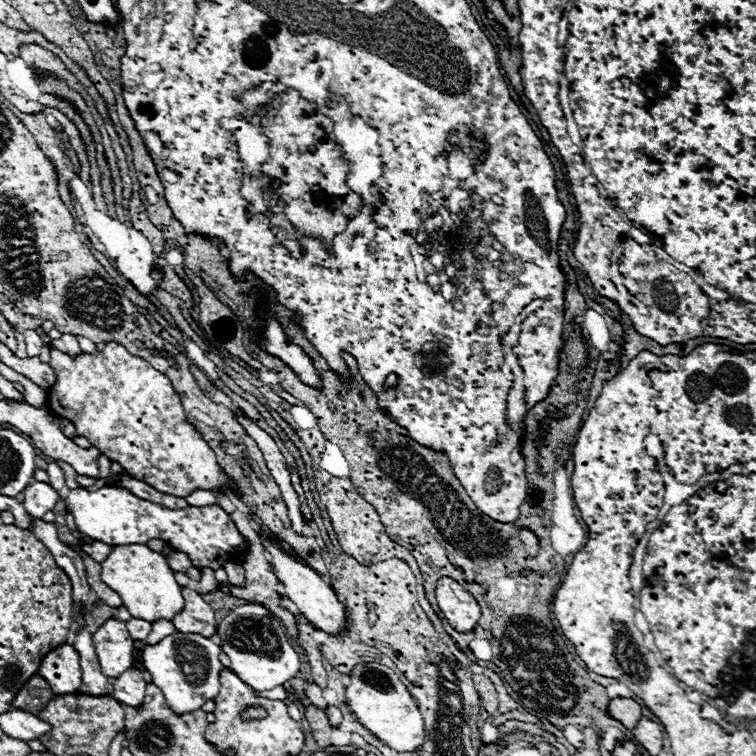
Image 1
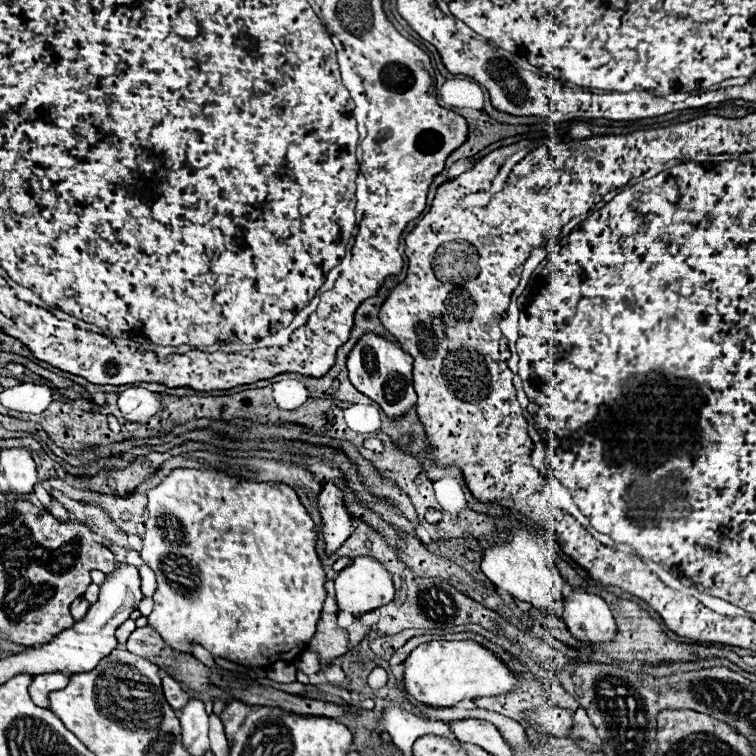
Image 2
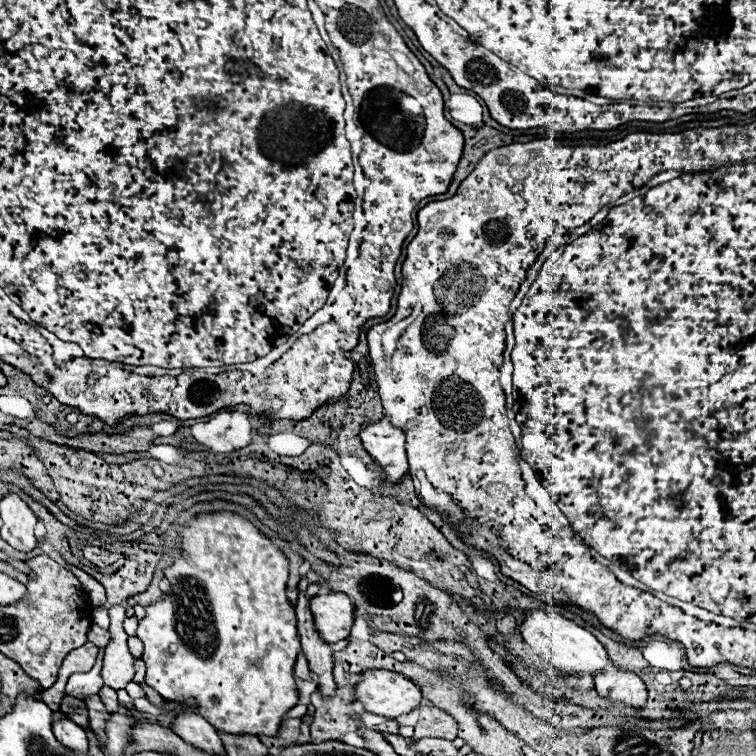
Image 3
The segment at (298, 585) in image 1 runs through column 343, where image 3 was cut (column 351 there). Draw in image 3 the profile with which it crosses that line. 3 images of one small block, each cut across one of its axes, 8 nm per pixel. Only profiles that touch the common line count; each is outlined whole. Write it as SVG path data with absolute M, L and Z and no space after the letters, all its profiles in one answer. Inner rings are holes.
M328 592L322 596L314 596L310 600L310 610L314 614L320 636L328 644L350 636L350 628L354 624L354 604L344 592Z

